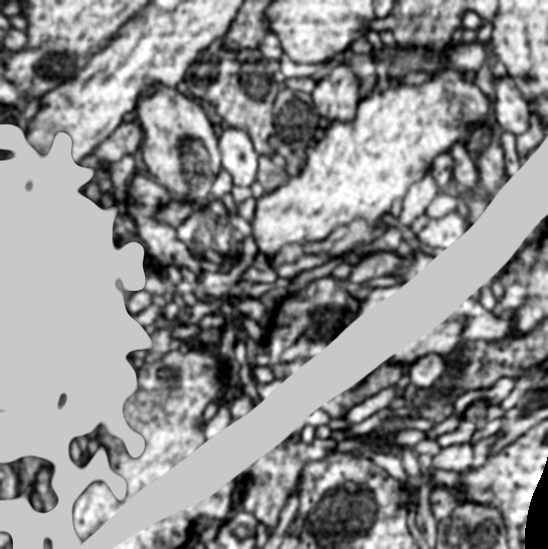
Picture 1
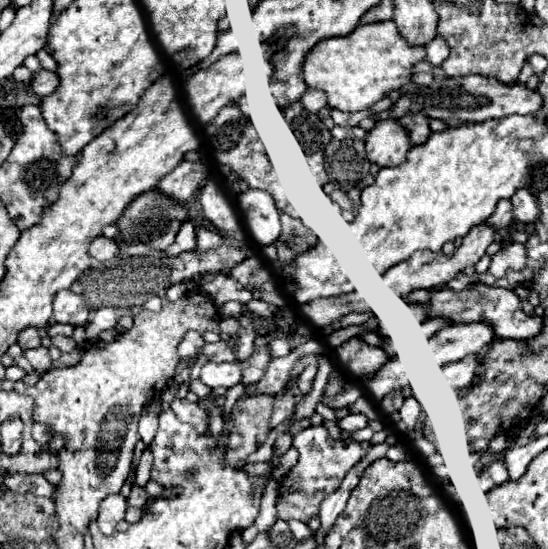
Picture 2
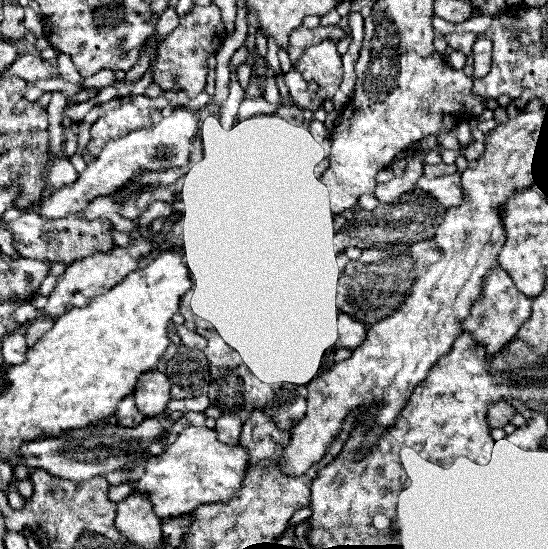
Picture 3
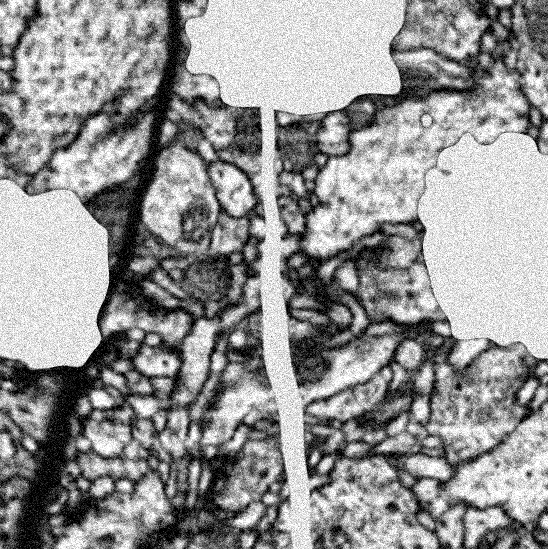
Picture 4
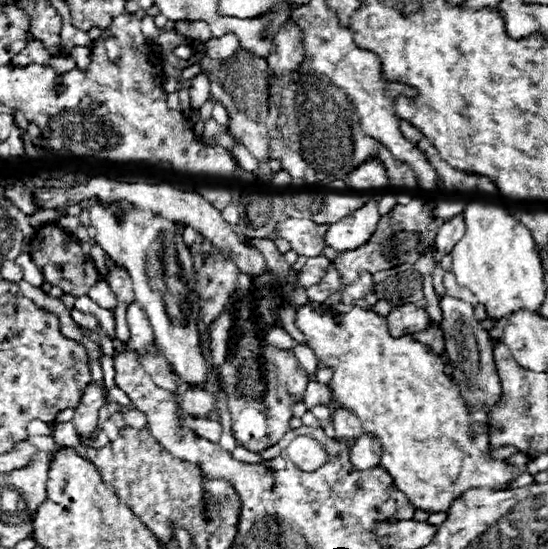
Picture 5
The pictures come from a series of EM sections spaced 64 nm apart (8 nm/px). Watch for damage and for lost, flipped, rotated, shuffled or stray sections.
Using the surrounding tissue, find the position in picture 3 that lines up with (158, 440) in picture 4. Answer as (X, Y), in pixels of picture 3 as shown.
(278, 69)

